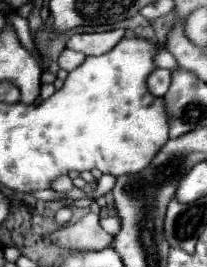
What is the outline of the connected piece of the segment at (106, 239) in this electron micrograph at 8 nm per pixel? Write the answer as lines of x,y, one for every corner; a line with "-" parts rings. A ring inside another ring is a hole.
86,214
76,224
66,224
54,230
50,240
60,248
70,250
104,250
112,246
112,236
98,224
98,214

